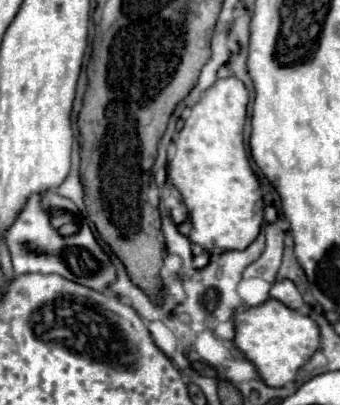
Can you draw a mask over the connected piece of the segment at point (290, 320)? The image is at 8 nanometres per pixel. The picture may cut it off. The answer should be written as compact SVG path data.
M268 300L256 308L236 310L234 324L234 344L246 354L246 358L256 366L262 380L272 388L280 388L286 382L294 382L300 370L312 358L312 354L320 348L318 324L314 324L310 316L286 308L280 300Z

